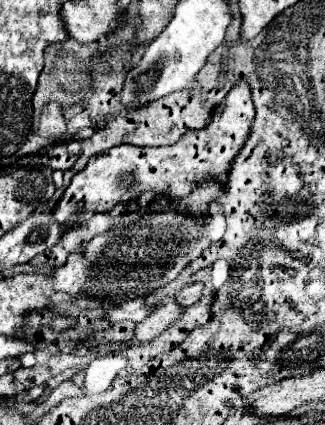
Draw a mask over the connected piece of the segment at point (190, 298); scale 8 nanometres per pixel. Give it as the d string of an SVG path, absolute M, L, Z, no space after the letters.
M188 284L188 286L184 286L180 290L180 294L176 296L176 300L182 306L192 306L192 304L196 304L202 298L202 292L204 292L204 284Z

